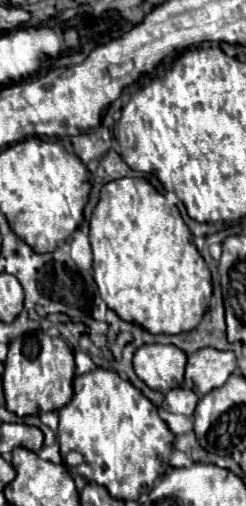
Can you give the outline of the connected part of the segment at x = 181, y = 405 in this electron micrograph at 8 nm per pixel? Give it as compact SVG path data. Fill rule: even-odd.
M173 388L171 392L165 394L163 400L163 410L171 414L183 414L183 416L193 416L193 410L199 402L199 396L193 390L187 388Z

